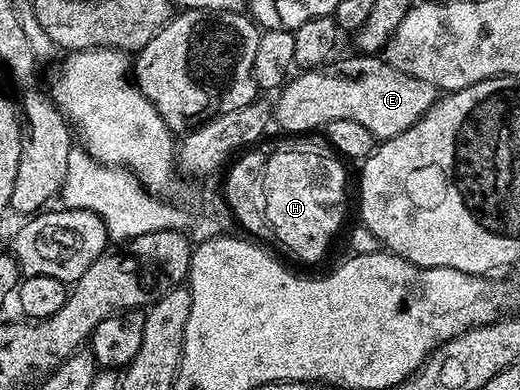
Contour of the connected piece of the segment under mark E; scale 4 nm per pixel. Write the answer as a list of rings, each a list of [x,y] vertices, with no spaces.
[[[353,53],[350,59],[341,59],[338,63],[329,61],[320,69],[305,69],[301,76],[290,78],[285,86],[280,88],[275,102],[272,104],[272,122],[285,131],[313,131],[324,129],[331,121],[355,121],[370,131],[374,140],[384,141],[411,129],[415,121],[431,109],[431,105],[439,98],[437,88],[427,81],[419,81],[419,77],[411,77],[407,73],[399,73],[384,58],[373,53]]]

